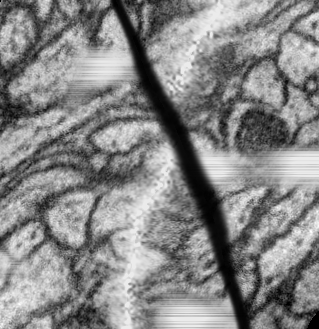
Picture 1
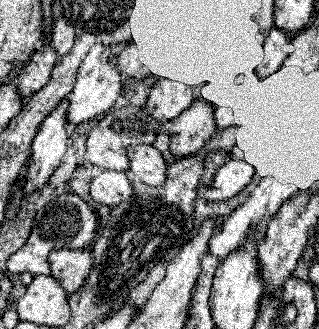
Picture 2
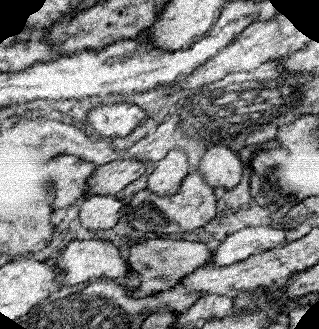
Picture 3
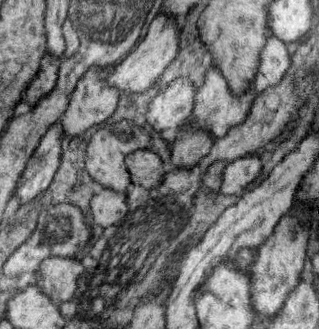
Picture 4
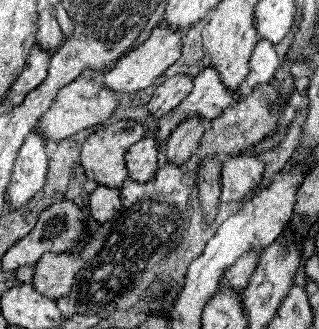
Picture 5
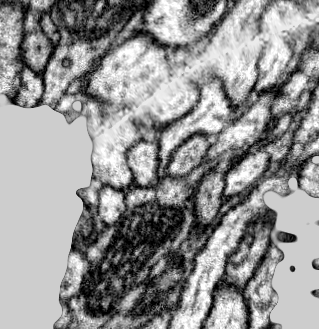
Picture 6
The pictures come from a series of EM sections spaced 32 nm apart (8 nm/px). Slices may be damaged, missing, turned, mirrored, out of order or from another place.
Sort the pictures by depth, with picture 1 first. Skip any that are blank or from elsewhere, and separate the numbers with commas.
1, 2, 3, 4, 5, 6

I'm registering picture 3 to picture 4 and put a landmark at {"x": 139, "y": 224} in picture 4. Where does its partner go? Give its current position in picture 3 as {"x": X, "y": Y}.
{"x": 212, "y": 128}

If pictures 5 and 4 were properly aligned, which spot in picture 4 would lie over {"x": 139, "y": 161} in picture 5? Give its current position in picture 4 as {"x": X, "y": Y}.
{"x": 140, "y": 168}

